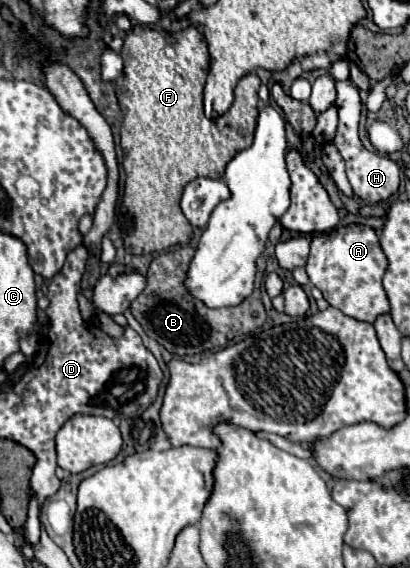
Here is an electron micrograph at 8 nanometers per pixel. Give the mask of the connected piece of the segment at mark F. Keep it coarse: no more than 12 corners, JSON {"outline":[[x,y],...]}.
{"outline":[[135,25],[115,93],[133,255],[191,239],[179,209],[251,145],[257,75],[203,110],[205,37]]}

